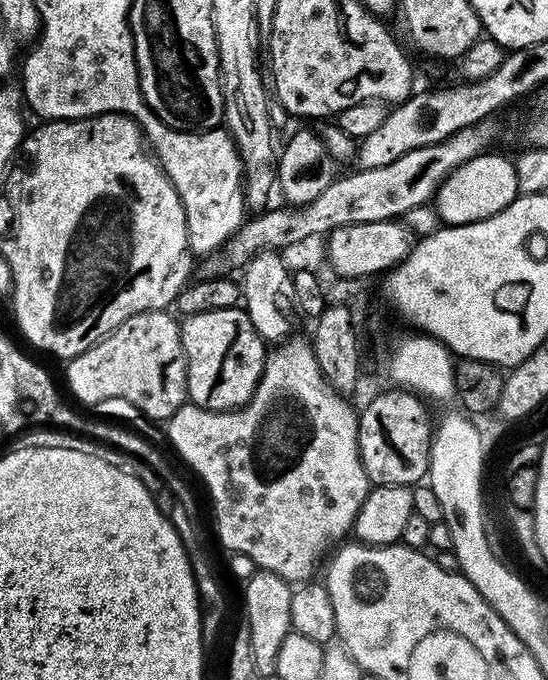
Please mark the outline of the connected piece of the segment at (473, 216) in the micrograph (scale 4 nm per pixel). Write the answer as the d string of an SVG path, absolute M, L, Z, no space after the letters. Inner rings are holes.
M488 150L483 155L462 162L440 184L434 197L434 205L439 219L445 225L469 224L482 218L490 218L506 210L506 206L510 206L510 202L521 195L513 161L504 156L495 156L493 152Z

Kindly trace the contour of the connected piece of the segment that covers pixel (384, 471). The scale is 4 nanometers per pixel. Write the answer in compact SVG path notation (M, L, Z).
M411 390L391 391L374 397L359 413L357 445L360 447L362 466L373 485L415 486L428 474L434 420L428 417L429 405L417 393Z

